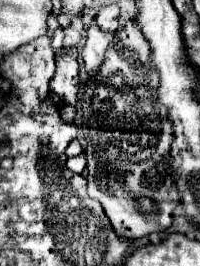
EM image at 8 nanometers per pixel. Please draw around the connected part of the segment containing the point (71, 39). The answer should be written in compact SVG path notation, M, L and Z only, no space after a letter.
M76 17L72 23L70 23L70 27L68 29L64 29L64 33L66 33L66 37L64 37L64 47L78 47L78 43L80 43L80 39L82 39L82 21L80 21L80 17Z

